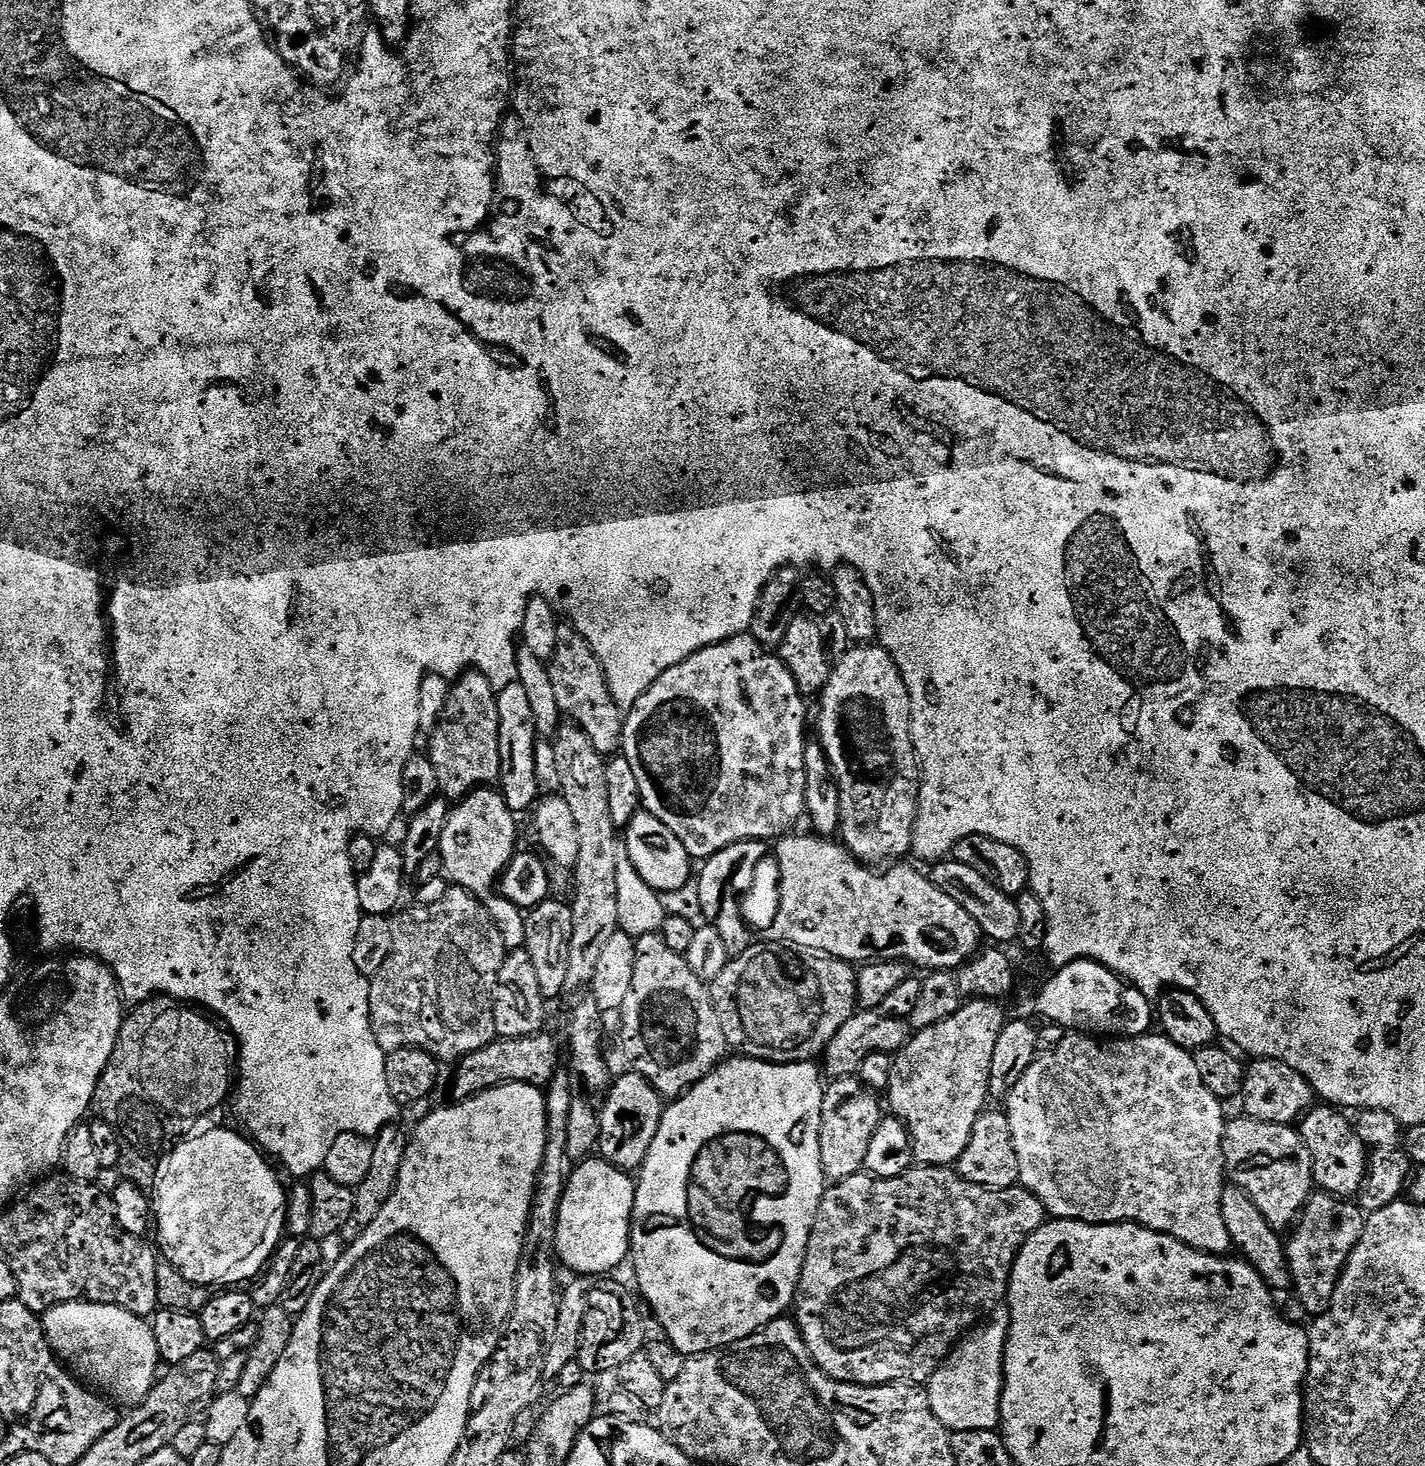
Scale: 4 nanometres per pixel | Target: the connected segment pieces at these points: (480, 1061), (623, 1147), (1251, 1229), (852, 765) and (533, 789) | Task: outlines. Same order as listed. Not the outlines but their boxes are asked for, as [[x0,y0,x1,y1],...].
[[452,1034,561,1100],[598,1071,665,1174],[1222,1187,1293,1293],[818,646,922,866],[496,682,541,814]]

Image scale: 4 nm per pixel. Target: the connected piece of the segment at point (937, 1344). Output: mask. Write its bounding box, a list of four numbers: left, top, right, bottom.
[794,1166,1045,1386]

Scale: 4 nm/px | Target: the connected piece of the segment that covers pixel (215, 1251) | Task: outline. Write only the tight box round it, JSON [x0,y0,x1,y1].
[150,1127,286,1286]

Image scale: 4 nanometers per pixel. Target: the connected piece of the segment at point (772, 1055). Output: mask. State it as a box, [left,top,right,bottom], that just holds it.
[723,946,858,1064]

